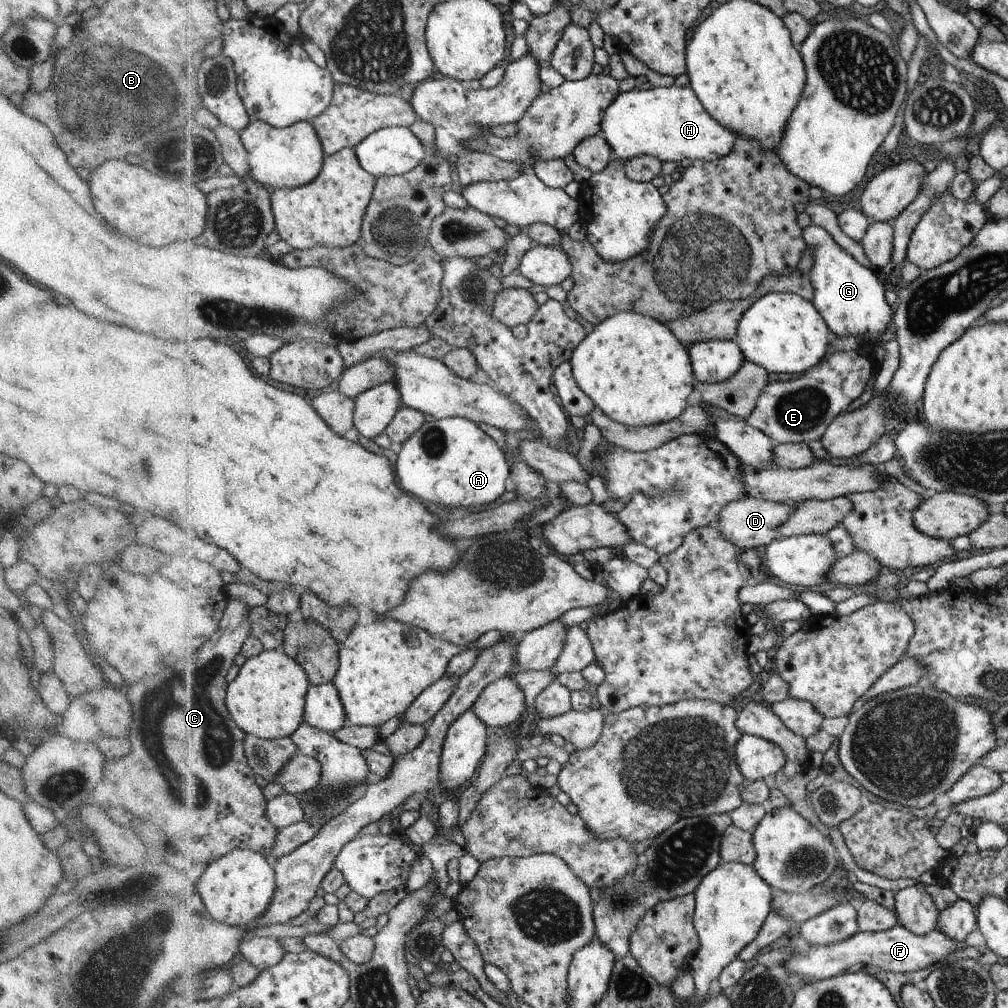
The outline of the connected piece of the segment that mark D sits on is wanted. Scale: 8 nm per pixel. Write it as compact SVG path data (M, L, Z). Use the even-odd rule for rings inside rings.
M748 497L728 505L724 508L715 524L720 529L725 539L732 541L732 544L739 546L742 550L752 547L766 547L777 538L777 530L782 526L795 511L791 502L767 501Z

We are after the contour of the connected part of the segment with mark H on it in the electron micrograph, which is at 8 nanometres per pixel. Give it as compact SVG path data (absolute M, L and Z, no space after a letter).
M676 85L654 87L648 90L635 87L627 92L619 92L614 102L604 111L601 129L604 131L605 139L611 146L611 150L614 150L625 162L644 155L650 155L666 162L680 162L684 158L694 161L717 161L720 157L732 152L735 138L738 137L711 116L691 88Z

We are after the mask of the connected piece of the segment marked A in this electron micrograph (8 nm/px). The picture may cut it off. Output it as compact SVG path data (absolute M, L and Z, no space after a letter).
M462 417L429 418L403 445L397 462L402 486L422 500L442 506L484 506L506 490L510 468L502 450L478 423Z

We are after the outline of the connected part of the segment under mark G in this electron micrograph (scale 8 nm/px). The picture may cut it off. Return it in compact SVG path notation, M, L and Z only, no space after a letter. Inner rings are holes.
M811 224L803 228L802 235L806 249L815 250L815 266L811 272L815 298L812 302L827 321L832 335L861 336L877 343L887 338L894 308L890 308L889 302L884 300L884 286L874 271L860 266L852 256L848 256L824 228Z

